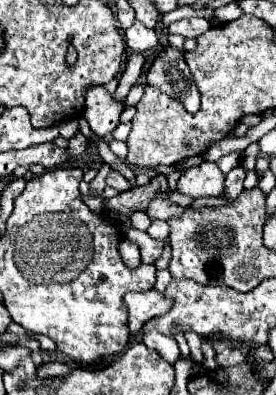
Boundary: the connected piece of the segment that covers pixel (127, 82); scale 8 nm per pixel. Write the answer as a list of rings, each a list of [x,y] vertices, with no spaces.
[[[133,53],[133,55],[129,57],[127,69],[125,69],[125,73],[123,73],[121,81],[119,81],[117,91],[115,91],[115,97],[119,97],[119,101],[123,101],[123,99],[127,97],[127,93],[129,93],[129,89],[137,83],[137,79],[139,79],[139,75],[141,75],[143,63],[145,63],[145,57],[143,57],[141,53]]]

